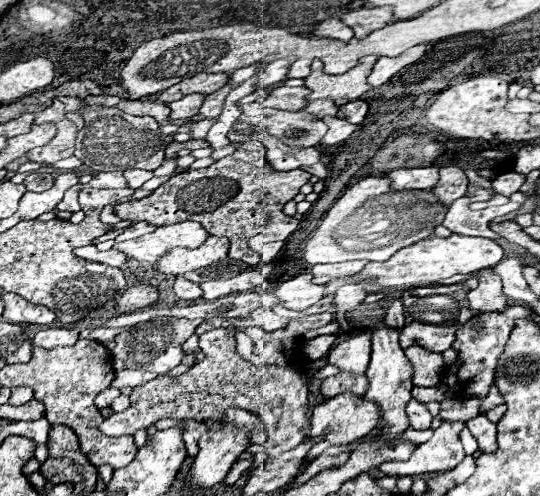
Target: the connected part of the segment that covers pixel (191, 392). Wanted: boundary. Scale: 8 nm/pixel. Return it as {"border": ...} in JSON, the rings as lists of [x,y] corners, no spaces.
{"border":[[[213,328],[199,338],[199,346],[205,354],[189,372],[181,376],[157,376],[145,384],[139,384],[131,392],[131,406],[123,412],[111,414],[99,426],[107,436],[135,434],[141,428],[149,428],[161,418],[175,420],[219,420],[227,408],[243,408],[257,414],[263,424],[267,440],[263,444],[268,456],[276,457],[285,450],[295,448],[309,436],[309,406],[307,406],[307,386],[301,372],[279,368],[271,364],[255,366],[243,360],[235,348],[235,334],[227,328]]]}

